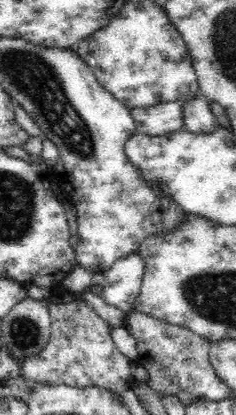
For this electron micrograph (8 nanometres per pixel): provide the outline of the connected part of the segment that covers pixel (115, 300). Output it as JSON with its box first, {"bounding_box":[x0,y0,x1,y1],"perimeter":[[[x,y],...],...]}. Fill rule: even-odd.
{"bounding_box":[91,253,145,313],"perimeter":[[[134,253],[114,261],[105,271],[94,273],[91,290],[107,305],[115,305],[122,312],[129,313],[139,295],[144,269],[145,260]]]}

